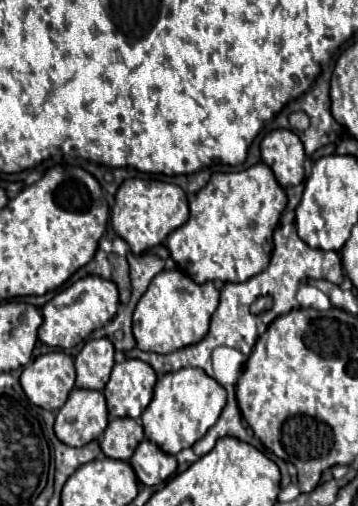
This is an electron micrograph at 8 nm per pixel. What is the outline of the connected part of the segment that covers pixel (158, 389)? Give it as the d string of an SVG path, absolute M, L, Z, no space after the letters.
M181 368L177 372L167 372L153 388L153 398L141 422L145 428L145 438L157 444L165 454L179 454L183 448L191 448L205 432L217 422L225 406L225 388L207 376L201 368Z

